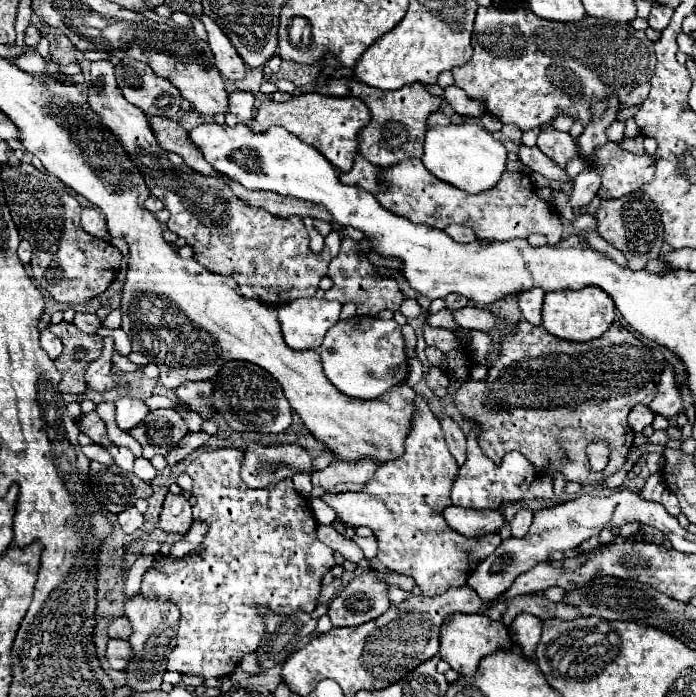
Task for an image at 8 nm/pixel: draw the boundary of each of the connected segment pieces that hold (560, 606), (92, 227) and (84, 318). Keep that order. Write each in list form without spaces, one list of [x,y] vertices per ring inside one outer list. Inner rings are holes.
[[[563,602],[557,604],[556,618],[569,621],[579,617],[583,617],[583,615],[575,606],[564,604]]]
[[[85,207],[85,209],[83,209],[81,225],[83,225],[83,229],[85,229],[87,233],[91,233],[93,237],[105,239],[107,243],[111,241],[111,235],[109,235],[109,231],[107,231],[105,219],[103,219],[103,215],[101,215],[95,207]]]
[[[81,312],[75,314],[73,323],[88,334],[95,334],[101,325],[96,315]]]

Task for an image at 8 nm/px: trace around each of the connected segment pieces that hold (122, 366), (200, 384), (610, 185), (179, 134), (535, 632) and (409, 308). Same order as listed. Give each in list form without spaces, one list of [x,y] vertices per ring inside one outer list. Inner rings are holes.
[[[114,348],[112,362],[116,367],[124,372],[132,372],[143,369],[143,366],[135,365],[134,363],[131,363],[126,356],[118,354],[116,348]]]
[[[187,381],[175,389],[175,395],[181,403],[185,403],[191,411],[199,413],[203,419],[213,419],[215,405],[213,405],[213,381]]]
[[[613,141],[599,147],[591,161],[601,173],[601,187],[597,191],[601,199],[621,199],[623,195],[639,191],[645,183],[651,183],[655,175],[651,155],[637,157]]]
[[[147,115],[147,121],[149,121],[149,127],[151,127],[157,143],[161,145],[161,149],[181,155],[185,165],[189,165],[191,169],[195,169],[203,175],[215,173],[217,177],[225,179],[217,171],[211,171],[211,167],[207,167],[207,161],[203,159],[203,155],[199,155],[199,151],[195,151],[195,147],[191,147],[191,143],[187,143],[187,131],[177,121],[167,119],[167,117],[153,117],[153,115]]]
[[[521,613],[515,617],[515,621],[509,627],[509,635],[513,645],[521,647],[521,653],[527,659],[535,657],[535,647],[541,639],[541,619],[529,613]]]
[[[405,299],[403,303],[401,303],[401,309],[399,309],[407,319],[415,319],[415,317],[419,317],[423,311],[421,311],[421,307],[419,307],[419,303],[417,303],[417,299]]]

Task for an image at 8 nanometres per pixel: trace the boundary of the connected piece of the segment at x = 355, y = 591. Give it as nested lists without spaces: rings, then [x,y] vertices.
[[[375,573],[357,575],[331,603],[329,617],[333,627],[357,627],[389,609],[387,583]]]

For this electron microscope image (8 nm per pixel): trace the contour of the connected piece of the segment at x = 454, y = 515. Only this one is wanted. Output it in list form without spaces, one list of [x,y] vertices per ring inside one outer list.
[[[447,507],[445,511],[445,519],[449,523],[451,529],[455,529],[457,533],[465,535],[465,537],[479,537],[485,533],[493,533],[499,531],[505,525],[505,517],[501,511],[493,511],[493,509],[483,509],[483,511],[471,511],[471,509],[463,509],[463,507]]]

